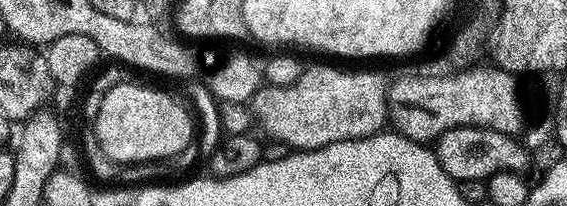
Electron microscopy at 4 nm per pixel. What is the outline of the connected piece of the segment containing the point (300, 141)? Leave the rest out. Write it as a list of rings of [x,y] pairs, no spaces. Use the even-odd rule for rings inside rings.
[[[308,65],[303,71],[303,75],[298,78],[293,84],[288,86],[272,86],[264,85],[263,89],[257,98],[259,102],[259,122],[268,130],[270,137],[279,142],[291,146],[292,151],[300,150],[316,150],[322,146],[328,146],[334,142],[341,140],[353,140],[354,138],[367,138],[370,134],[380,133],[384,129],[383,125],[388,125],[389,122],[389,84],[375,70],[338,70],[335,66],[310,66]]]

